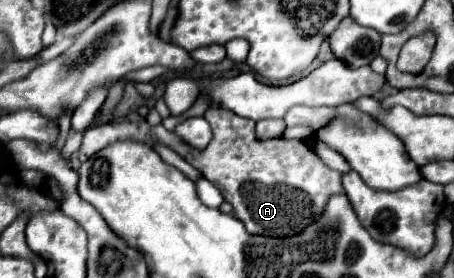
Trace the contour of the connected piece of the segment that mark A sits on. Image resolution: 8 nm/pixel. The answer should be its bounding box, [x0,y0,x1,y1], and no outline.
[80,107,344,238]

